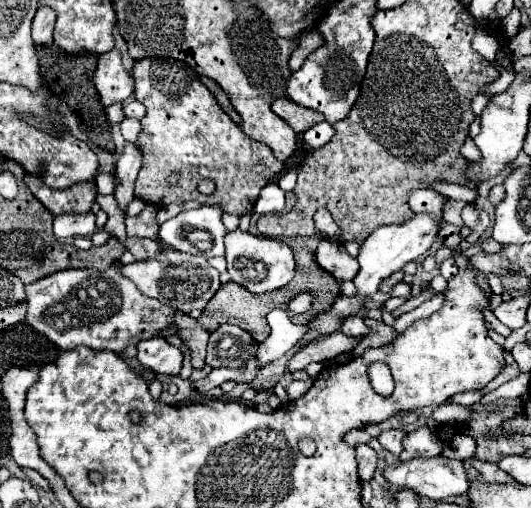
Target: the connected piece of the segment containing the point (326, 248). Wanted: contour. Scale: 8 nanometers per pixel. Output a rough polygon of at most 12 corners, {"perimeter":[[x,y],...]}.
{"perimeter":[[321,240],[315,258],[339,282],[359,272],[343,244]]}

